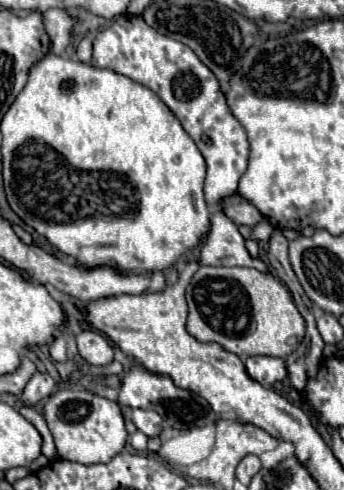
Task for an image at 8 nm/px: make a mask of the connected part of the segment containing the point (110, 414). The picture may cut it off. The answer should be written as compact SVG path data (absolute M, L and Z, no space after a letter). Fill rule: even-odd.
M62 389L52 393L50 399L44 403L44 419L54 435L60 459L84 465L108 463L114 455L124 449L128 441L120 405L116 401L92 395L84 389Z

